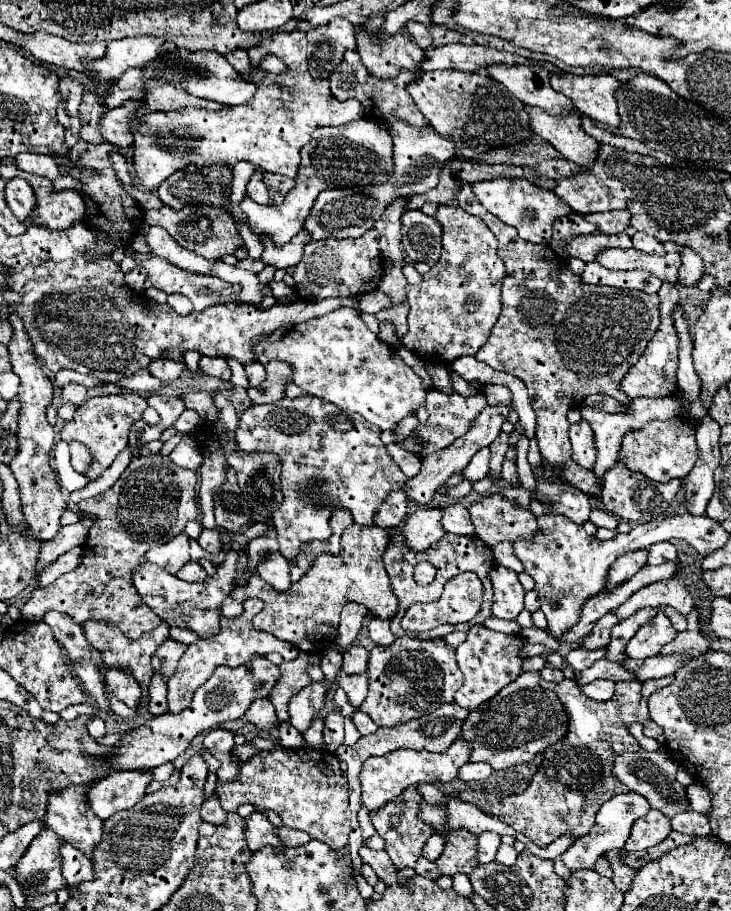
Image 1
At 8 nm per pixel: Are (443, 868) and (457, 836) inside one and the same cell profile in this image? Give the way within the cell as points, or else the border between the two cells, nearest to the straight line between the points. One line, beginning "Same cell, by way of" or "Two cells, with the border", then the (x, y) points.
Same cell, by way of (457, 856)

